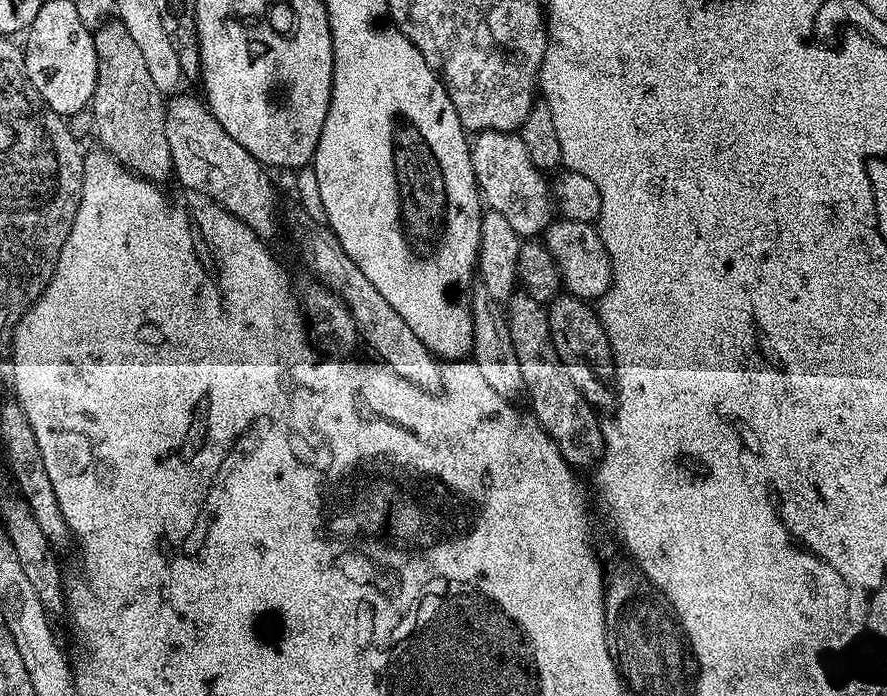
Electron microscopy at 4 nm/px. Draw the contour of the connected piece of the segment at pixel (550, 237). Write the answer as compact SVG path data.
M553 219L542 233L542 243L550 250L558 266L567 295L577 296L579 300L596 302L606 294L606 290L612 285L612 263L608 245L602 242L595 223Z

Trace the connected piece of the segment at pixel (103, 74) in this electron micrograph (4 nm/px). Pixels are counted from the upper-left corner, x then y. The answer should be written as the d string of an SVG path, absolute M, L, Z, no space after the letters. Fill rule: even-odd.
M97 68L97 84L94 86L90 111L96 123L96 136L101 140L103 151L110 153L114 159L124 165L129 172L143 176L145 180L164 182L173 175L170 158L170 142L166 142L166 107L165 93L154 86L147 68Z

